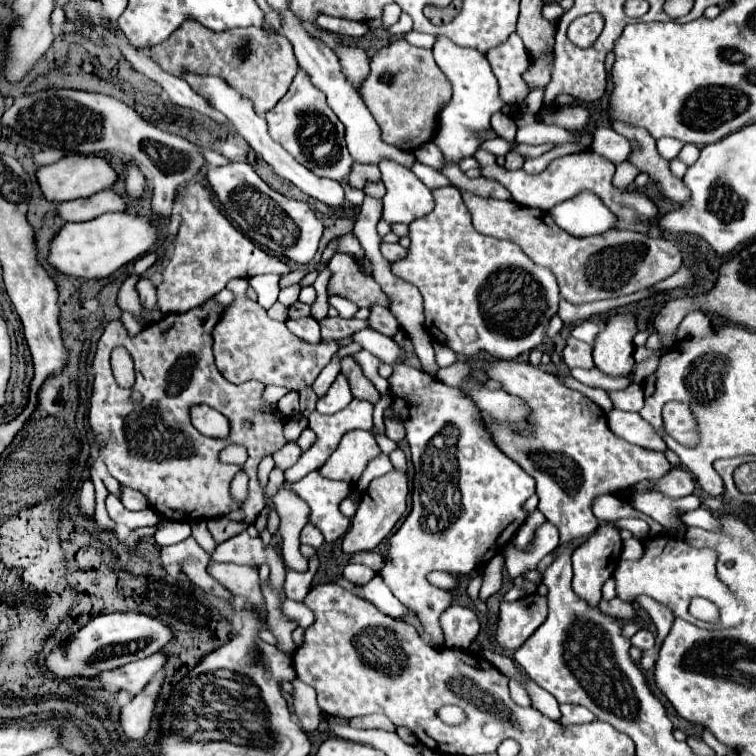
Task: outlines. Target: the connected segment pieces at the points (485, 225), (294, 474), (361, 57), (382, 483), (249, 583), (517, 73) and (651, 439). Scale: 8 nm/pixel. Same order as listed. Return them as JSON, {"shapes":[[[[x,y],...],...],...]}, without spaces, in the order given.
{"shapes":[[[[463,192],[463,200],[473,216],[473,224],[479,232],[487,234],[487,236],[495,236],[495,238],[503,238],[503,240],[511,240],[515,244],[521,246],[521,250],[539,266],[549,268],[557,282],[559,282],[559,290],[561,296],[573,304],[583,304],[583,302],[595,302],[595,300],[605,300],[605,298],[619,298],[619,296],[627,296],[633,294],[637,290],[645,290],[649,286],[655,286],[657,282],[669,278],[671,274],[675,274],[681,264],[683,264],[683,256],[681,256],[681,248],[679,244],[675,244],[673,240],[665,240],[663,236],[649,236],[649,234],[639,234],[639,232],[627,232],[627,230],[609,230],[605,234],[599,236],[587,236],[587,238],[575,238],[569,236],[565,230],[561,230],[547,212],[543,210],[535,210],[535,208],[527,208],[527,206],[519,206],[515,202],[503,202],[503,200],[491,200],[491,198],[481,198],[475,196],[471,192]]],[[[351,400],[349,406],[343,408],[341,412],[337,412],[337,414],[323,416],[323,414],[319,414],[319,412],[313,412],[307,420],[309,420],[309,428],[317,434],[317,442],[315,442],[307,452],[303,452],[303,456],[297,460],[295,466],[291,466],[291,468],[285,470],[285,480],[287,480],[287,482],[297,482],[297,480],[301,480],[303,476],[307,476],[311,470],[323,466],[325,460],[331,456],[331,452],[337,448],[337,444],[339,444],[339,440],[343,438],[343,434],[347,434],[347,432],[351,432],[351,430],[357,430],[357,428],[361,428],[361,430],[371,430],[371,428],[373,428],[373,404],[371,404],[371,402],[365,402],[365,400]]],[[[302,21],[302,24],[312,36],[325,42],[337,54],[339,64],[343,68],[343,74],[345,74],[347,82],[359,92],[361,84],[369,76],[369,56],[367,56],[367,52],[363,48],[359,48],[359,46],[345,44],[339,36],[335,36],[331,32],[325,32],[325,30],[321,30],[321,28],[318,28],[311,22]]],[[[391,470],[379,478],[375,478],[369,488],[361,494],[361,504],[355,512],[355,516],[351,518],[351,526],[347,530],[347,534],[343,536],[343,552],[345,554],[357,554],[363,550],[373,550],[385,536],[389,536],[389,532],[393,530],[393,526],[397,524],[397,520],[403,516],[405,512],[405,496],[407,496],[407,474],[405,470]]],[[[209,562],[209,574],[227,586],[227,590],[233,592],[233,602],[241,606],[243,602],[251,608],[265,610],[263,596],[259,594],[259,572],[249,566],[237,566],[237,564],[219,564],[219,562]]],[[[513,34],[503,44],[491,48],[485,52],[493,74],[499,80],[499,94],[505,102],[519,102],[529,94],[527,84],[523,82],[521,74],[531,64],[529,52],[525,50],[521,38]]],[[[611,410],[611,412],[607,412],[607,424],[613,434],[617,434],[619,438],[623,438],[631,444],[663,453],[667,449],[661,434],[655,432],[655,428],[651,424],[647,424],[637,412]]]]}

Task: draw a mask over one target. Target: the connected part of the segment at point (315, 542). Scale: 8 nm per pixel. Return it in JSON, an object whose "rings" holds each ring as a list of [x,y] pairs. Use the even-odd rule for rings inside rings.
{"rings":[[[311,522],[303,528],[301,532],[301,544],[309,544],[313,548],[319,548],[323,544],[323,534],[319,532],[319,528],[315,528]]]}

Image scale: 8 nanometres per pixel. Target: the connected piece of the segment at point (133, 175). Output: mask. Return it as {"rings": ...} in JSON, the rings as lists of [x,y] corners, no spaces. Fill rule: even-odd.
{"rings":[[[127,166],[127,196],[141,198],[145,194],[145,176],[137,166]]]}

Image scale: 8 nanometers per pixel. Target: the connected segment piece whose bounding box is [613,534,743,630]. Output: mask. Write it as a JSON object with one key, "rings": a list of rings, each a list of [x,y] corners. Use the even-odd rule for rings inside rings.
{"rings":[[[657,536],[645,542],[645,554],[637,562],[621,560],[615,568],[613,578],[617,580],[617,596],[621,600],[633,600],[635,596],[651,596],[655,602],[669,606],[669,610],[675,614],[675,618],[683,618],[695,626],[707,628],[707,630],[719,630],[719,628],[731,628],[735,624],[743,622],[743,602],[719,580],[717,570],[717,552],[711,548],[694,548],[685,544],[681,538],[675,536]],[[693,596],[703,596],[717,604],[719,608],[719,622],[701,622],[689,614],[689,600]]]}

